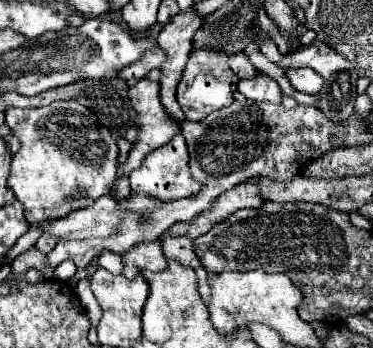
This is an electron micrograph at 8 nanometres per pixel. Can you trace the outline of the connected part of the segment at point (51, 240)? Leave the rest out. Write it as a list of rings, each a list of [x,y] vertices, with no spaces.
[[[42,234],[40,238],[38,238],[38,242],[36,242],[36,248],[40,250],[40,252],[50,252],[54,246],[56,246],[56,242],[58,242],[58,238],[56,236],[52,236],[52,234]]]

